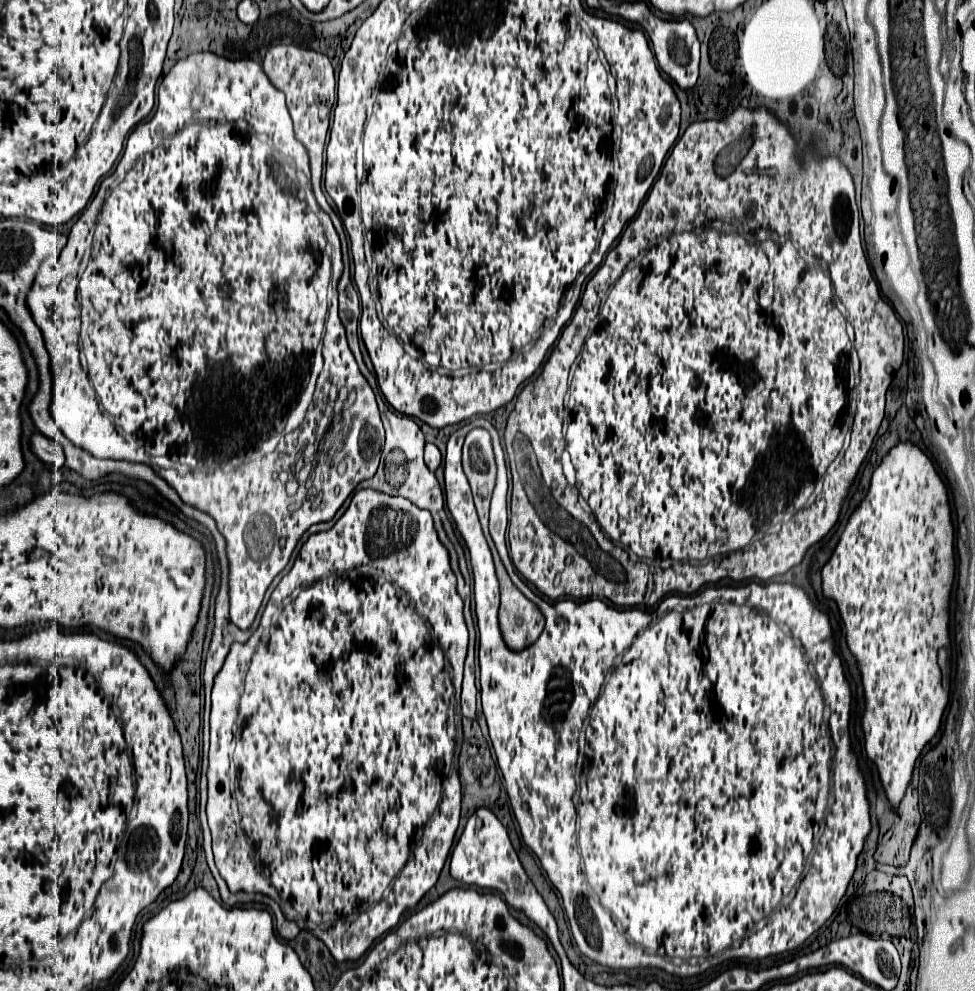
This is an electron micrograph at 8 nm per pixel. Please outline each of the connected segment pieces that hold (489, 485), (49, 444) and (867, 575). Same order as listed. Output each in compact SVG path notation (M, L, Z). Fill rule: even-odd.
M476 428L466 436L462 464L474 494L474 504L480 516L482 530L488 536L488 506L496 484L496 460L490 434L486 434L484 428Z
M40 432L32 436L32 452L40 460L44 460L48 464L54 464L56 468L64 466L64 450L62 450L62 446L58 442L50 440L48 436L40 434Z
M900 442L898 446L894 446L894 450L890 450L882 464L874 470L874 476L872 476L872 484L870 484L870 490L866 494L866 498L862 500L862 504L856 508L856 512L850 516L848 520L848 526L830 558L830 562L822 568L822 590L824 590L824 596L828 598L834 598L838 608L840 608L840 614L842 614L842 620L846 624L846 638L848 638L848 646L850 646L850 652L858 658L858 664L860 664L860 670L862 670L862 682L864 682L864 690L866 690L866 712L864 712L864 730L866 730L866 754L870 760L874 760L878 764L878 772L882 772L882 784L884 784L884 790L886 790L886 796L890 800L890 804L896 808L906 792L906 786L912 778L912 770L914 770L914 762L916 758L922 754L924 746L936 736L938 728L940 728L940 720L942 720L942 712L945 711L950 697L946 696L944 688L942 688L941 669L936 664L936 654L942 646L949 646L951 642L950 631L949 631L949 600L950 590L953 590L953 585L956 577L957 558L955 551L955 526L950 520L950 504L948 504L948 494L946 494L946 486L944 482L940 480L938 472L934 470L930 458L920 450L916 448L914 444L910 442ZM862 642L862 656L858 654L858 644Z

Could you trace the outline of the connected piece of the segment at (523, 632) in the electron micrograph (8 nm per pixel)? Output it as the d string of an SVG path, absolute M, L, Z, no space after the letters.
M502 572L498 578L502 592L500 616L498 616L502 636L512 650L524 650L542 634L544 614L512 584L508 572Z

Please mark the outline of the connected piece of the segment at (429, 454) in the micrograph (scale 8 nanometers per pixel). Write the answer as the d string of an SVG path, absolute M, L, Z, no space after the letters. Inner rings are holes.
M426 444L424 460L426 460L428 468L430 468L432 472L436 472L436 468L438 468L438 466L440 466L440 462L442 462L442 454L440 454L440 450L438 450L434 444Z

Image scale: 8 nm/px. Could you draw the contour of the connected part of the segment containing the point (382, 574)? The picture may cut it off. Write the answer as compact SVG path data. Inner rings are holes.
M364 488L352 496L348 510L330 530L312 534L302 544L292 570L272 592L261 624L248 642L232 644L222 670L214 678L206 814L212 830L214 860L218 856L218 872L226 880L230 892L242 890L276 896L276 902L288 920L298 922L298 918L304 918L306 928L312 928L312 924L326 924L322 928L314 926L312 930L328 946L338 962L358 960L378 936L392 930L400 918L408 914L418 904L418 900L438 882L442 866L450 854L460 822L462 800L457 762L464 741L460 695L469 640L462 610L464 602L456 592L456 576L450 568L450 556L436 534L432 514L402 496L390 496L374 488Z

